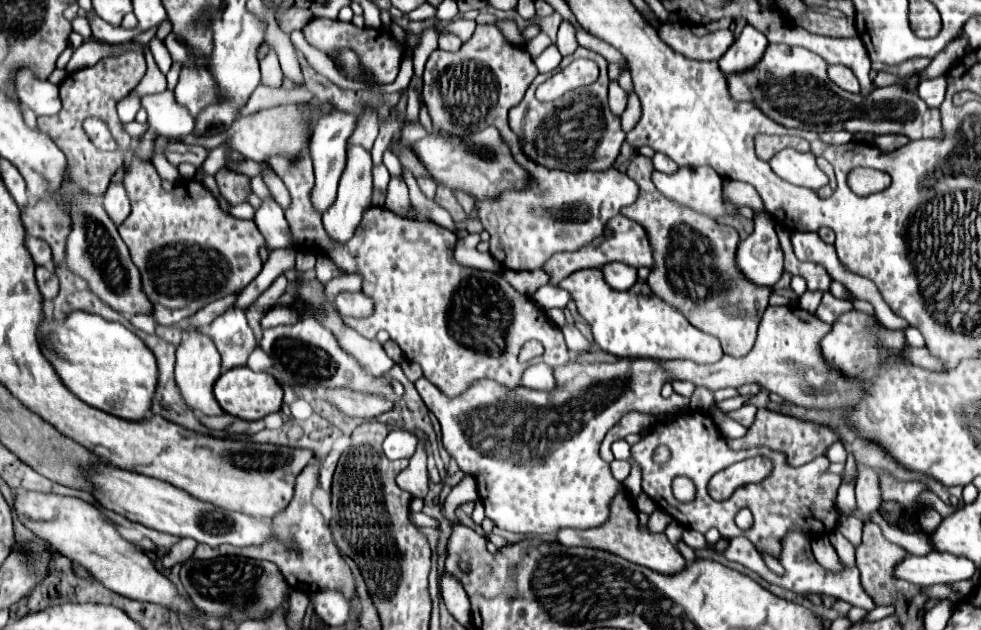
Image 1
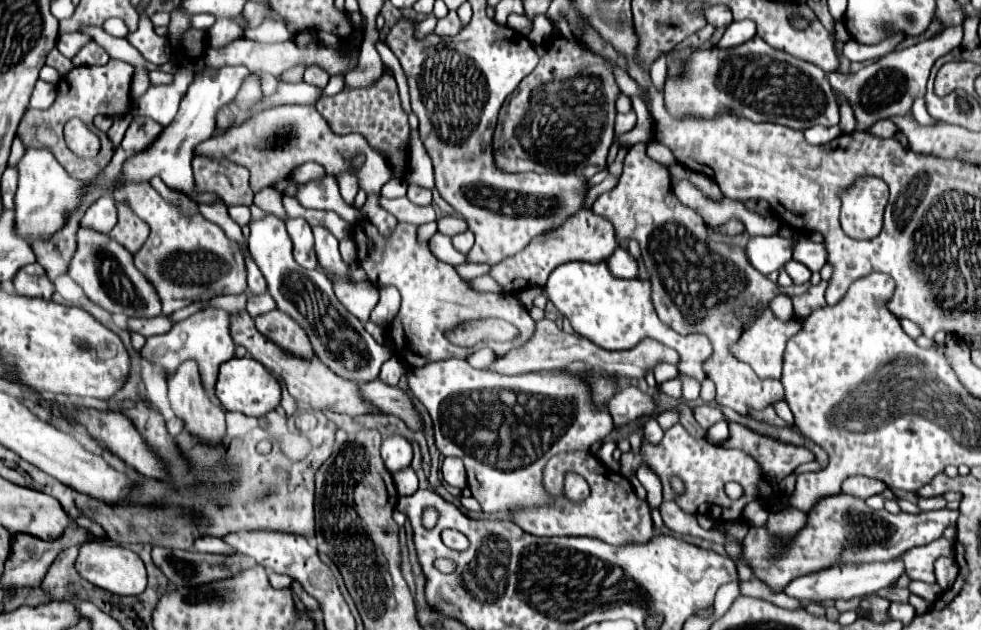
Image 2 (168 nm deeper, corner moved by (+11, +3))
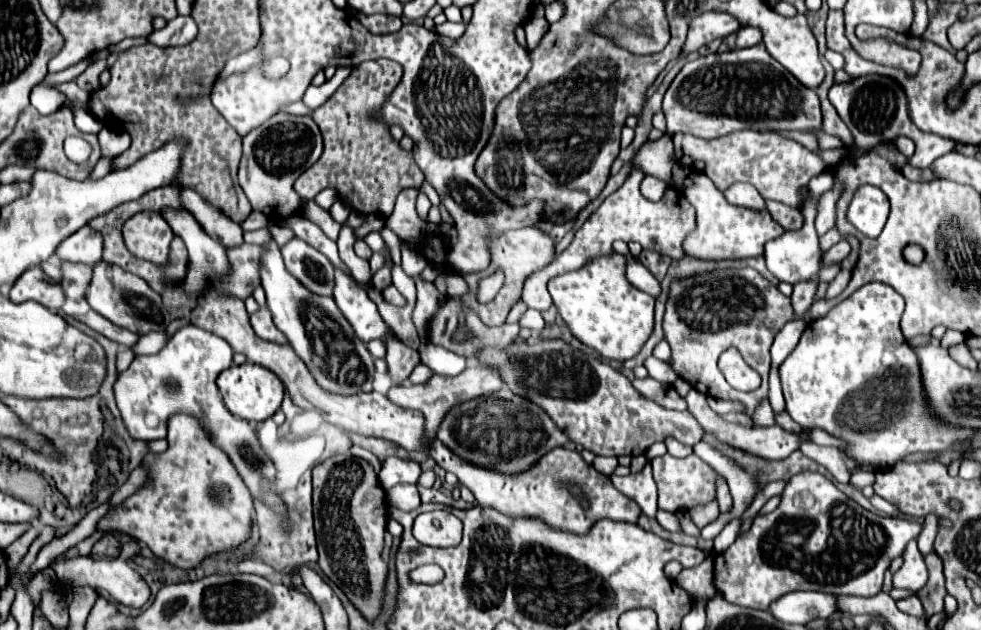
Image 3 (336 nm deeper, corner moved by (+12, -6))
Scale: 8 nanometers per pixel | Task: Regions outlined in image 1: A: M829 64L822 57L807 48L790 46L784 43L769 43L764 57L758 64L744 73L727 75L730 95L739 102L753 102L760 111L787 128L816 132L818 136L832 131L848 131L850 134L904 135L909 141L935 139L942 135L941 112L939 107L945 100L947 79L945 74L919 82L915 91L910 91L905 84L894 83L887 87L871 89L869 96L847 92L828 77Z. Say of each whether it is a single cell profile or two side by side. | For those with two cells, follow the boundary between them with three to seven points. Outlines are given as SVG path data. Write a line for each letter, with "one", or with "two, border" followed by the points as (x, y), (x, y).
A: two, border (916, 90), (917, 95), (929, 107), (938, 109)

